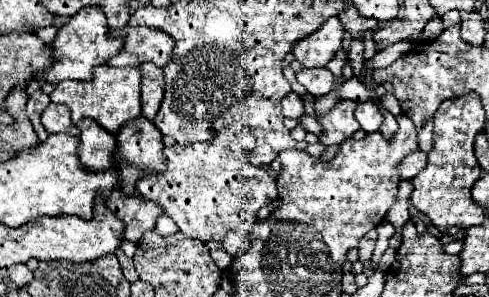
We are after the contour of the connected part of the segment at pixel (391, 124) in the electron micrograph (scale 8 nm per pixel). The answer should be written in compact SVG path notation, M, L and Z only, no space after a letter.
M380 109L380 111L384 113L384 125L380 127L380 133L382 133L384 137L392 139L392 137L396 135L396 129L398 129L398 123L396 123L394 115L390 115L390 113L388 113L388 111L384 111L384 109Z

